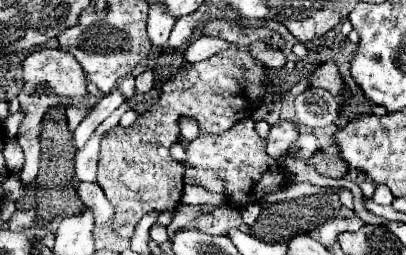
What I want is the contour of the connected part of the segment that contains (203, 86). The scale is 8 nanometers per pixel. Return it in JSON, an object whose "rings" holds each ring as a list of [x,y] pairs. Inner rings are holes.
{"rings":[[[208,20],[202,34],[222,38],[230,42],[230,48],[204,62],[178,68],[162,86],[156,104],[152,104],[132,126],[114,126],[108,130],[100,144],[98,184],[106,198],[116,206],[114,230],[122,238],[132,236],[134,226],[144,214],[152,210],[164,212],[180,204],[180,194],[185,185],[184,167],[170,156],[170,146],[176,144],[180,136],[180,118],[194,118],[204,134],[220,134],[232,124],[250,118],[262,102],[268,84],[268,68],[248,52],[248,46],[256,40],[262,40],[276,50],[284,46],[282,36],[268,26],[242,26],[228,20]]]}

